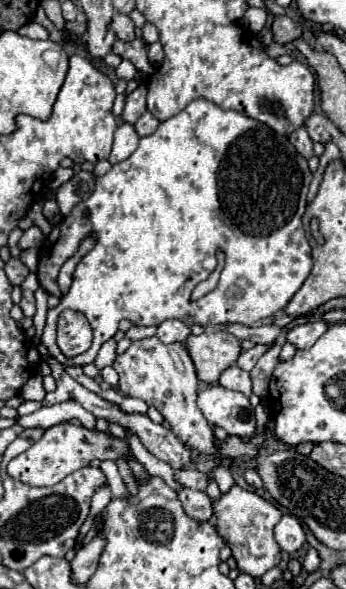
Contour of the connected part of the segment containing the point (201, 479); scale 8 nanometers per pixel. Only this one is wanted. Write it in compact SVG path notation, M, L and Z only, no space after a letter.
M184 467L184 469L176 471L176 479L178 479L184 487L206 491L206 487L208 487L212 475L208 475L208 473L200 473L196 467Z

